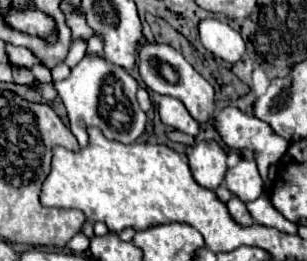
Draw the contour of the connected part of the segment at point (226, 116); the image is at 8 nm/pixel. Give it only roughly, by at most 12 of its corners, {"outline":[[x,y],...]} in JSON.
{"outline":[[234,106],[216,114],[230,148],[256,156],[264,186],[288,142],[266,122]]}

